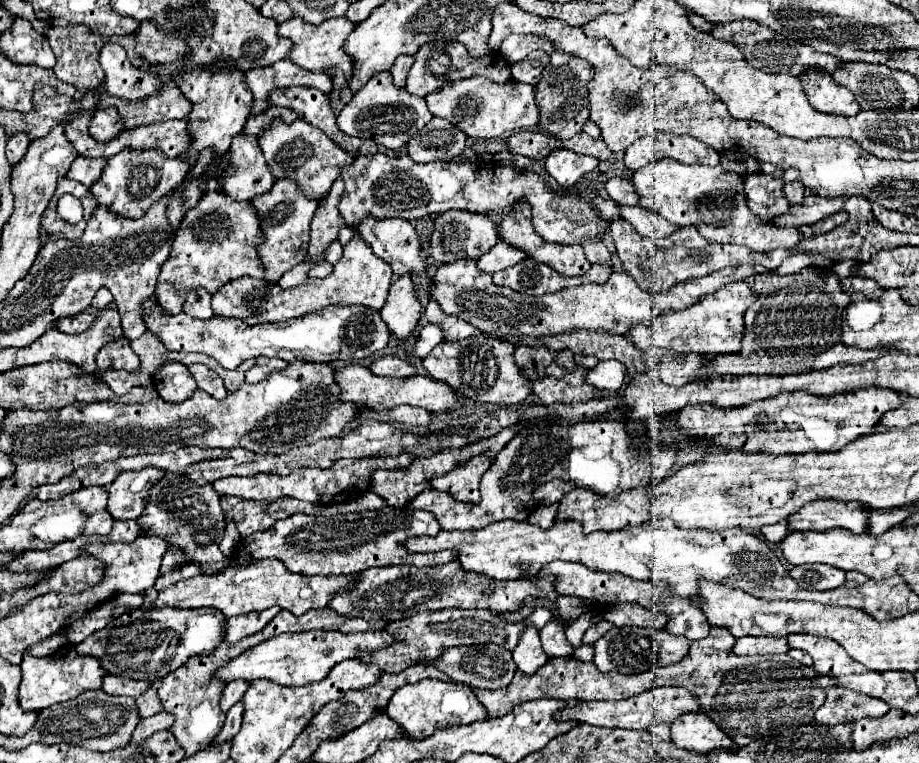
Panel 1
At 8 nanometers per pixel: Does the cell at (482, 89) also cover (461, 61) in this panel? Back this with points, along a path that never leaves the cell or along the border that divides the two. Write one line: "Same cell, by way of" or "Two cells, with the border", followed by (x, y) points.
Two cells, with the border (425, 98), (434, 92), (439, 92), (447, 83), (456, 83), (458, 80), (487, 77), (487, 79), (493, 80), (498, 84), (507, 84), (511, 79)

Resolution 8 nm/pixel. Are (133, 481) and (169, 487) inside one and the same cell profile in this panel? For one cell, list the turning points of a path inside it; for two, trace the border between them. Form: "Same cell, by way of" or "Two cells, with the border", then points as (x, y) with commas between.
Two cells, with the border (137, 520), (144, 511), (145, 501), (149, 496), (150, 488), (152, 488), (152, 485), (158, 482), (158, 480), (163, 479), (165, 473)

